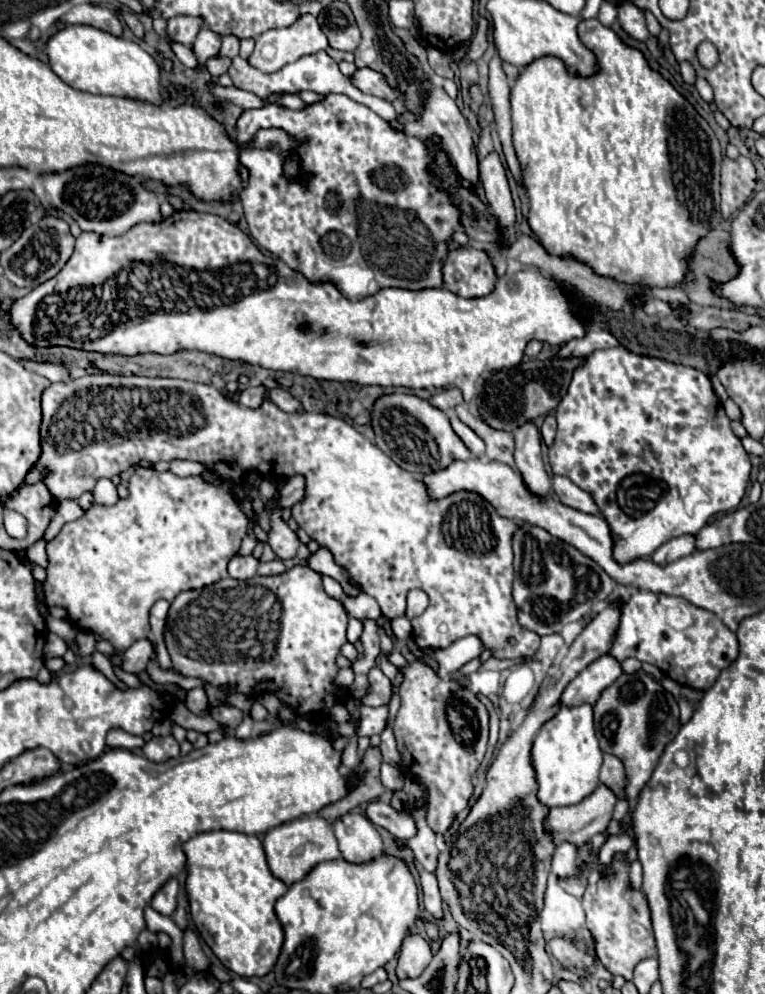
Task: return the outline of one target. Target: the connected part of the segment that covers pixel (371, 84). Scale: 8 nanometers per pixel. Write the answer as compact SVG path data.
M357 69L355 75L351 77L351 83L363 93L375 95L389 103L395 99L401 99L401 93L397 93L397 89L389 89L389 83L385 81L385 77L381 77L381 73L373 69Z

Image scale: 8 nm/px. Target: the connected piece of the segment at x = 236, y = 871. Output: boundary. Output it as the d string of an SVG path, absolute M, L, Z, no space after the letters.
M235 831L197 833L183 845L183 851L187 855L189 911L205 943L233 973L241 977L267 975L283 945L283 929L273 905L287 891L287 885L271 875L257 835Z

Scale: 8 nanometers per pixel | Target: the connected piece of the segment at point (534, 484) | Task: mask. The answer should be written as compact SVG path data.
M533 423L521 425L515 433L515 463L517 473L529 485L529 493L535 497L551 497L551 481L541 459L541 437Z

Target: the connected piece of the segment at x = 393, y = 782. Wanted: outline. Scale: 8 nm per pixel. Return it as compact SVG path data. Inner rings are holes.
M383 763L383 765L381 765L381 781L383 781L383 785L385 785L387 789L397 791L397 789L403 787L403 773L401 773L399 769L391 767L389 763Z

